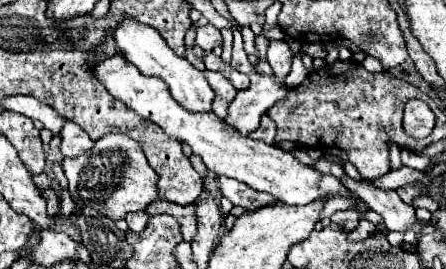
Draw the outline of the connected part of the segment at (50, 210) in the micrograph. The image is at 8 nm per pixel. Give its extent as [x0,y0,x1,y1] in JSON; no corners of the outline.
[41,188,59,218]

